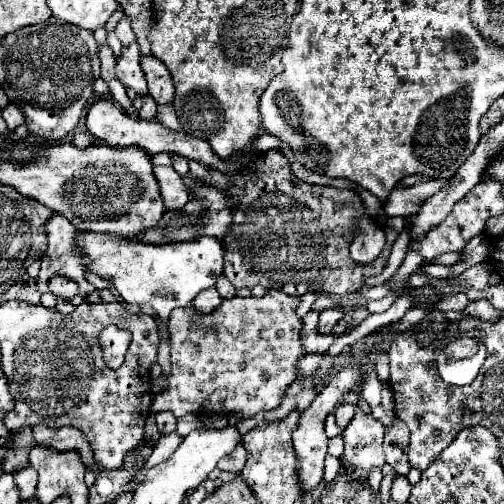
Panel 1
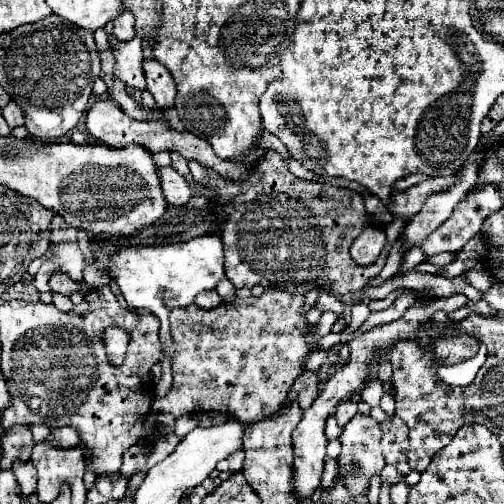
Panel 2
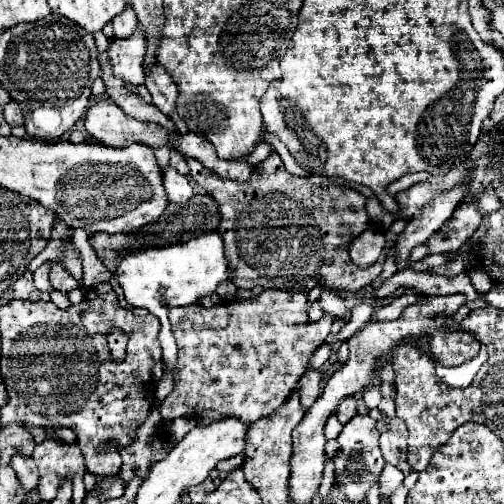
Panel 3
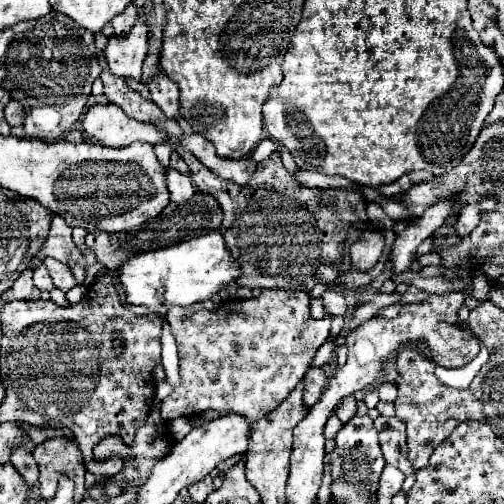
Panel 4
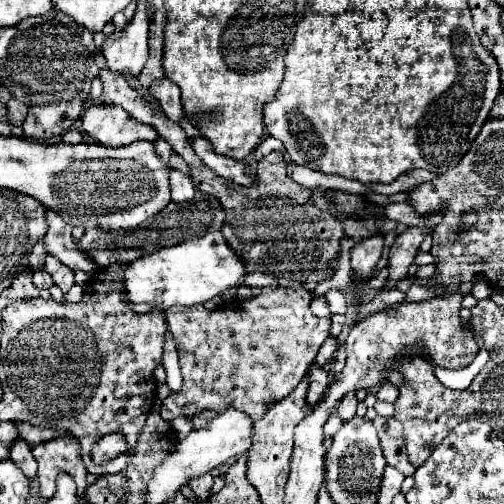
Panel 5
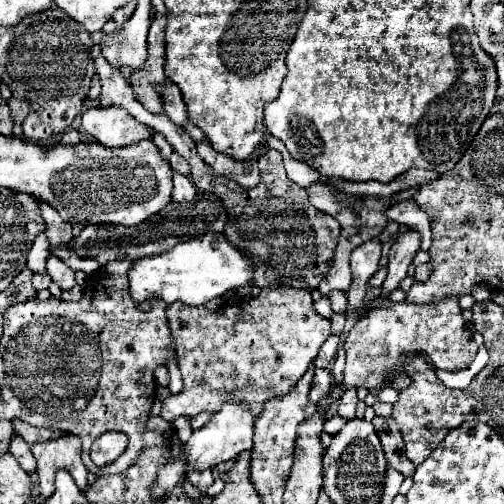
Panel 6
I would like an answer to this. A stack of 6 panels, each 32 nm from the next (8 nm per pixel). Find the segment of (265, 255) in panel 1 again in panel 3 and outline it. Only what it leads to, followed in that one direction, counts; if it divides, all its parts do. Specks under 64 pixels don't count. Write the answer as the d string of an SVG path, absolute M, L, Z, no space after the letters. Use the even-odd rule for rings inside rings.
M270 152L266 160L254 166L252 176L248 178L252 186L220 178L196 160L186 162L194 182L204 192L210 192L210 196L220 204L222 220L218 234L224 240L232 282L238 288L262 286L310 292L314 286L324 286L358 292L382 272L382 260L378 260L376 266L358 268L348 256L348 244L364 228L364 196L356 190L332 184L318 186L304 178L296 178L286 172L276 152ZM344 212L352 214L352 224L332 220L332 214Z

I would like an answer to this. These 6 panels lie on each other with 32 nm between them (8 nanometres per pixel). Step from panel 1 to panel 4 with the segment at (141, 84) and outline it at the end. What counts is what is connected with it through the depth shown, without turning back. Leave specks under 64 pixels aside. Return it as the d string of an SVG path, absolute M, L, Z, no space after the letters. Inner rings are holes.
M138 16L132 32L128 36L112 36L108 38L108 46L104 50L104 56L108 60L108 68L114 76L126 78L126 80L142 80L142 64L148 52L146 44L146 26L144 20Z

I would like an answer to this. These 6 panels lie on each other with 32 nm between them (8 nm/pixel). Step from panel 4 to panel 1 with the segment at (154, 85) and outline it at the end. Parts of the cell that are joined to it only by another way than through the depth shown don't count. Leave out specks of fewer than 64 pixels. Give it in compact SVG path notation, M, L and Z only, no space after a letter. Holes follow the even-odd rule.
M140 56L140 64L148 80L150 96L158 104L170 104L174 96L174 82L170 78L168 68L154 56Z

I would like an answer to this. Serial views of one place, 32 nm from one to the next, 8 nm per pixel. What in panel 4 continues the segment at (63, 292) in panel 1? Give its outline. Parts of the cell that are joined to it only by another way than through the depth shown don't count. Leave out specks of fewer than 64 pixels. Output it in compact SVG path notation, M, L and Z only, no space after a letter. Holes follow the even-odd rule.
M46 258L44 264L46 264L48 272L50 272L50 278L52 278L54 288L58 288L62 292L68 292L70 288L76 286L76 280L74 280L74 276L72 276L72 272L68 270L66 264L62 264L62 262L54 260L54 258Z

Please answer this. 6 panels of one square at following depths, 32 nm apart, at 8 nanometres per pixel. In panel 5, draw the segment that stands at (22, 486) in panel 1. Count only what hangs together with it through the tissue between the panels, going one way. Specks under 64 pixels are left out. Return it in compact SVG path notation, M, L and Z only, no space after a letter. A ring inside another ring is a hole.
M18 440L14 446L12 446L12 452L10 452L10 458L12 462L24 472L24 476L28 480L34 480L36 478L36 460L30 452L30 446L24 442L24 440Z

